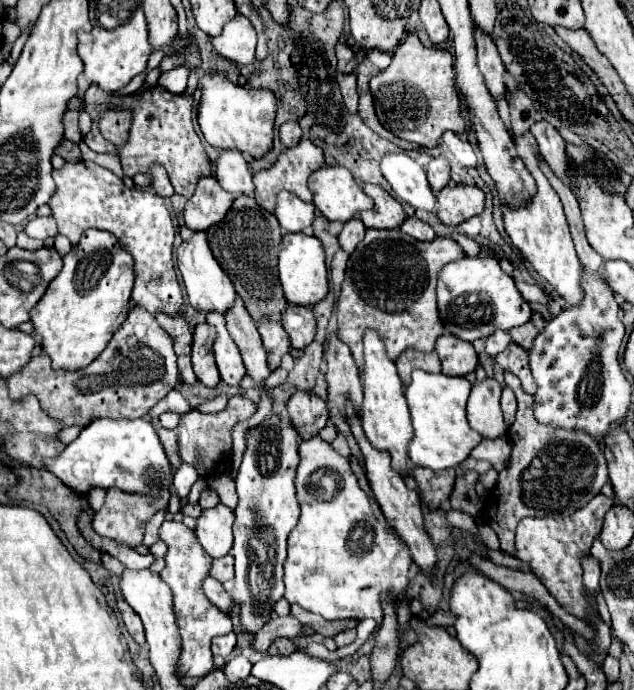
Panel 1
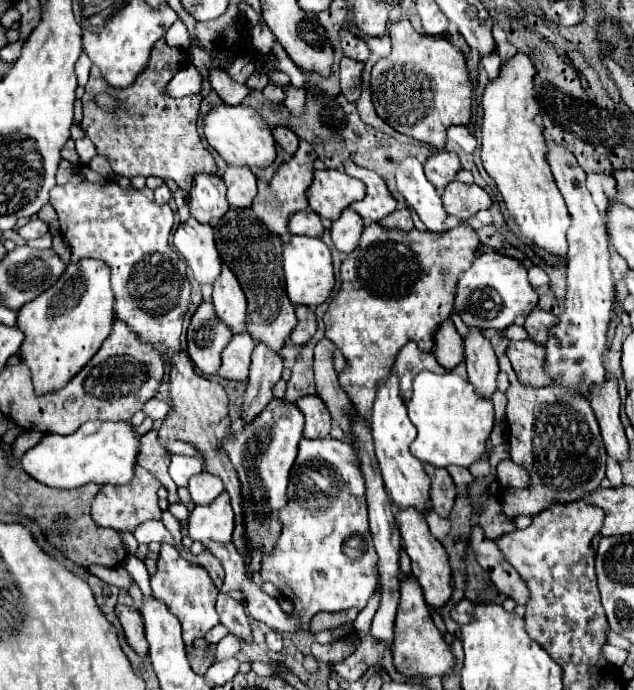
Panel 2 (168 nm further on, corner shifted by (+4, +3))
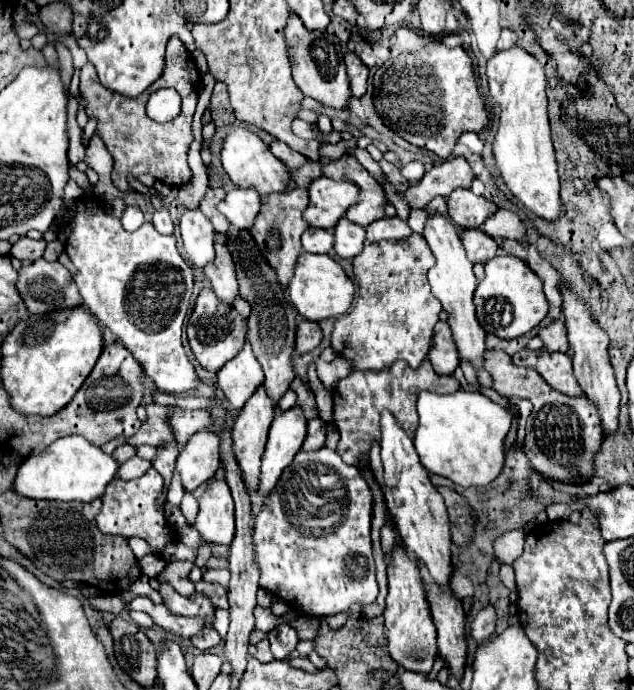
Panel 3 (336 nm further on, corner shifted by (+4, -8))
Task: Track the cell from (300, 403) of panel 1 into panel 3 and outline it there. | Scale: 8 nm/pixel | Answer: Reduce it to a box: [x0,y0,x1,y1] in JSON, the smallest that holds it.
[303,418,327,450]

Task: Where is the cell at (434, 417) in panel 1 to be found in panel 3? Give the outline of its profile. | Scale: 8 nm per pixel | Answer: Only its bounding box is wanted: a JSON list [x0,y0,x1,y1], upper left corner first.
[415,390,511,486]

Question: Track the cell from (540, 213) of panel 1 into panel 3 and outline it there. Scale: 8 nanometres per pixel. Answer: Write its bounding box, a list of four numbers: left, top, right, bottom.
[487,46,559,222]

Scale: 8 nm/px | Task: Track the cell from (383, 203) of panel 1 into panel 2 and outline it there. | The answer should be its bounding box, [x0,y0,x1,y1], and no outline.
[343,161,397,221]

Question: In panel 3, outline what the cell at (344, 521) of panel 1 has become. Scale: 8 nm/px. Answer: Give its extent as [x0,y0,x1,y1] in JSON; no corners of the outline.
[255,450,377,618]

